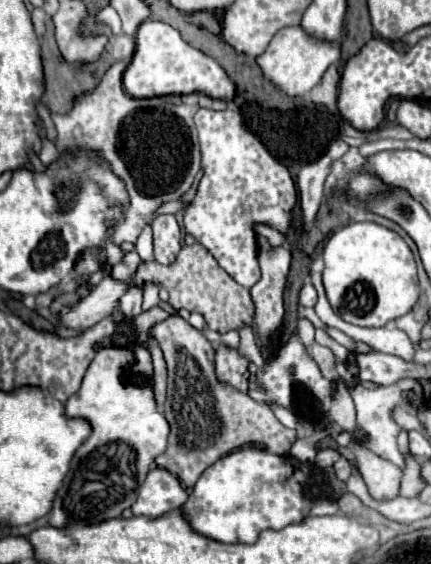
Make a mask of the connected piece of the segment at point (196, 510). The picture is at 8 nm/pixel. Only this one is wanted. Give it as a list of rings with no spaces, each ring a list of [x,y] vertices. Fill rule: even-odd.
[[[248,446],[212,464],[196,482],[184,508],[192,528],[202,536],[218,542],[254,544],[262,530],[280,530],[286,524],[300,522],[308,514],[312,504],[312,498],[304,494],[308,474],[308,464]]]

